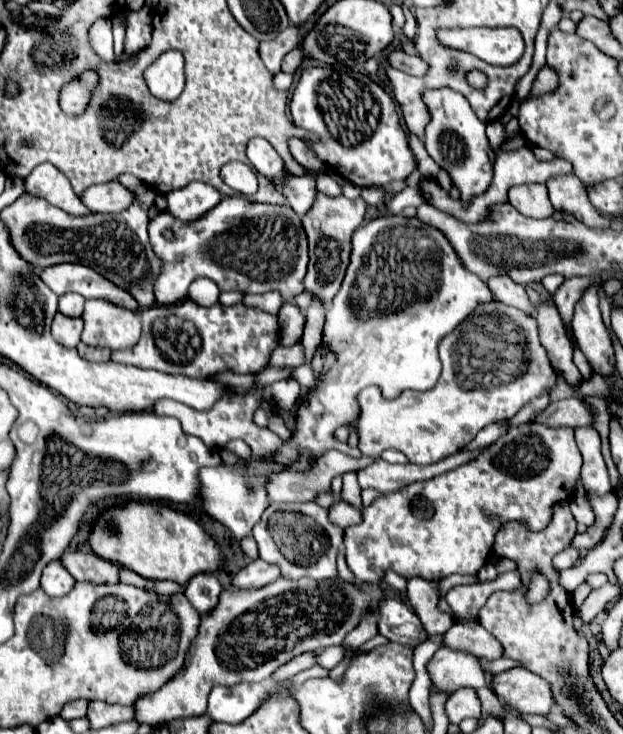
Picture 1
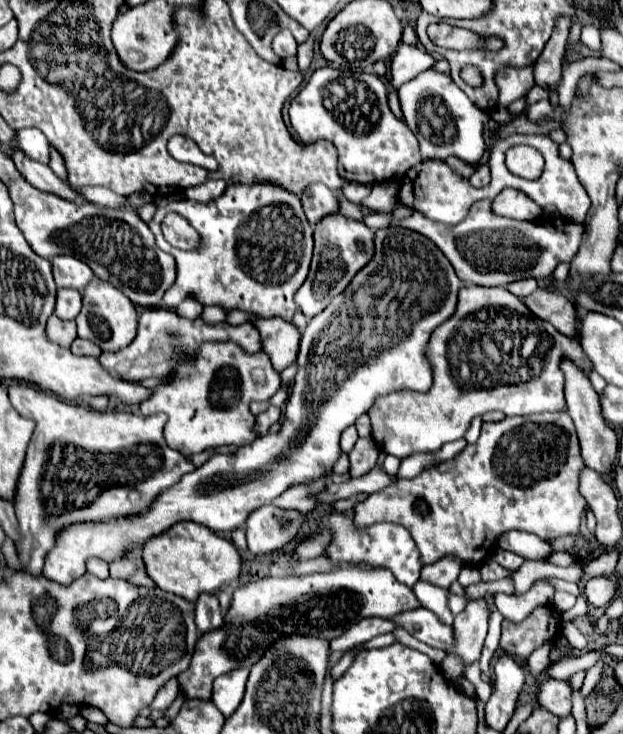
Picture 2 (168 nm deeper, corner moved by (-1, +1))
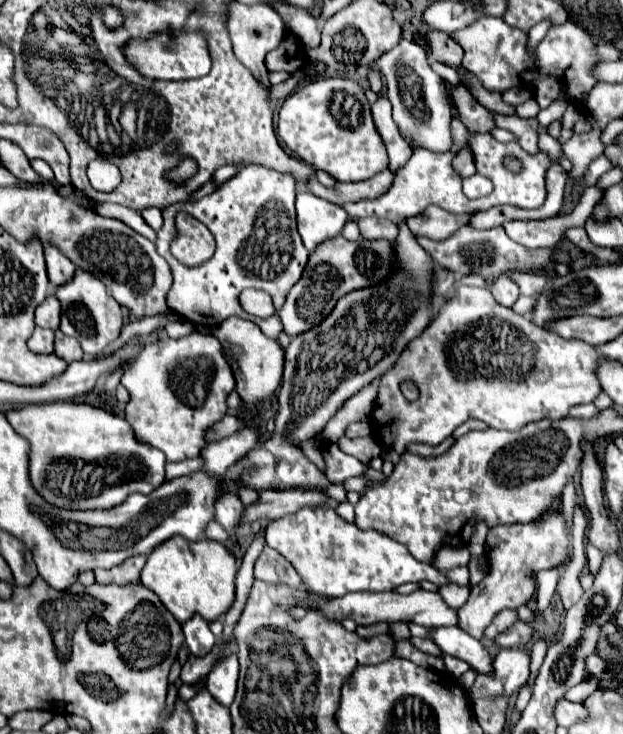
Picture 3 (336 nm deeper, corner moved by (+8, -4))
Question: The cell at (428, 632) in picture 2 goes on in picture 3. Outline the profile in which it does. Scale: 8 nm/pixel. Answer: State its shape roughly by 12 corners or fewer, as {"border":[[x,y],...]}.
{"border":[[456,626],[428,630],[432,642],[466,660],[480,674],[492,672],[482,642]]}

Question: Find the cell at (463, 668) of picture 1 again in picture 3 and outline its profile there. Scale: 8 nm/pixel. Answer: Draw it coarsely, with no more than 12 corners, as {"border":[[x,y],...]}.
{"border":[[560,506],[490,528],[490,574],[458,610],[478,640],[504,608],[534,596],[530,572],[566,562]]}

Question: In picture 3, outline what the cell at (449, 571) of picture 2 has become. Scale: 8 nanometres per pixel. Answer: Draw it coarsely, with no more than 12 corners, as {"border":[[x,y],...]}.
{"border":[[442,546],[434,558],[438,572],[467,566],[466,546]]}

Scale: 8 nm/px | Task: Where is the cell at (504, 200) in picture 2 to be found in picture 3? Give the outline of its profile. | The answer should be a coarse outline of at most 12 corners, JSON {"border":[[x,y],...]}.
{"border":[[438,206],[408,218],[416,236],[446,240],[476,212],[450,214]]}

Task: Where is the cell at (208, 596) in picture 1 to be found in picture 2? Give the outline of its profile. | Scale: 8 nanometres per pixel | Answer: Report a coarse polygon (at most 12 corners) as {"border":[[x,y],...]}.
{"border":[[199,595],[195,623],[199,633],[223,625],[215,595]]}

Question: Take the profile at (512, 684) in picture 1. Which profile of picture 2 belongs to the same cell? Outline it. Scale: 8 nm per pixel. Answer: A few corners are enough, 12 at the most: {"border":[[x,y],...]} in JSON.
{"border":[[547,679],[539,703],[557,717],[571,715],[571,689]]}

